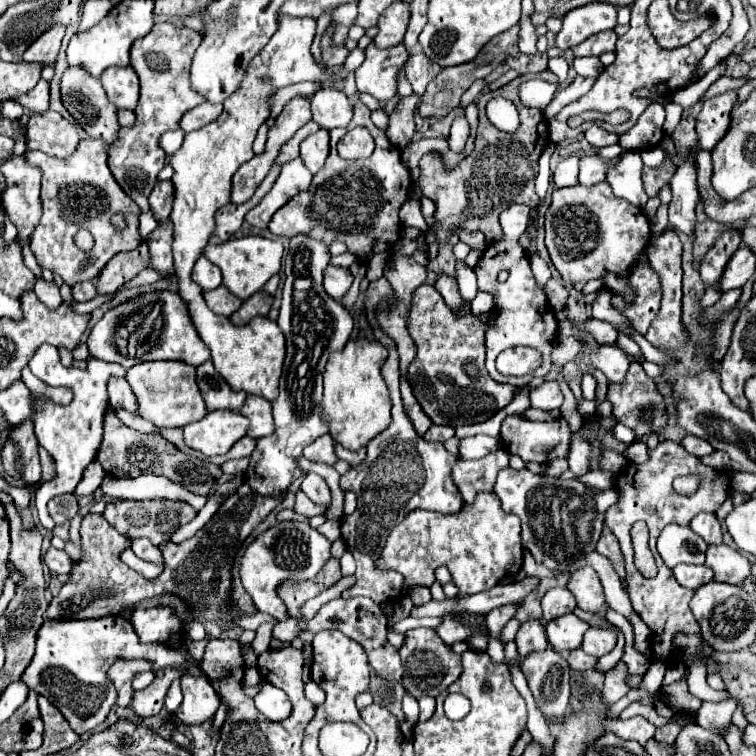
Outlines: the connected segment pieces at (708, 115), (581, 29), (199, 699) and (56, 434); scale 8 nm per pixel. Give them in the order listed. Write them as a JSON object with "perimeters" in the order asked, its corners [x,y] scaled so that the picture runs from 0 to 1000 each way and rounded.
{"perimeters":[[[[960,120],[947,128],[939,128],[931,134],[931,142],[921,157],[921,173],[923,173],[923,192],[934,200],[942,200],[944,192],[960,179],[966,171],[966,147],[974,136],[976,120]]],[[[780,4],[770,12],[757,12],[751,22],[743,25],[743,41],[735,46],[735,62],[749,67],[759,60],[767,60],[778,49],[794,41],[815,36],[815,9]]],[[[241,893],[238,906],[241,906],[243,927],[241,927],[238,938],[228,946],[230,954],[243,956],[243,959],[251,959],[251,956],[262,959],[286,943],[288,919],[272,896]]],[[[56,456],[56,462],[50,462],[50,467],[40,475],[37,480],[40,491],[56,501],[63,509],[87,509],[98,517],[98,528],[93,536],[82,538],[82,536],[71,536],[63,528],[50,528],[45,525],[45,541],[48,546],[48,562],[45,562],[45,573],[50,586],[71,604],[71,618],[74,626],[66,636],[61,636],[50,649],[48,649],[48,671],[50,671],[50,687],[53,694],[63,702],[69,702],[69,684],[61,676],[61,665],[82,652],[98,652],[101,642],[108,634],[108,623],[116,618],[116,612],[122,612],[127,607],[130,599],[130,589],[135,583],[135,560],[138,560],[138,546],[143,538],[143,520],[140,520],[140,504],[148,496],[164,499],[167,488],[161,488],[161,483],[151,483],[151,480],[140,480],[140,478],[130,478],[122,475],[114,485],[114,491],[101,488],[101,485],[82,485],[79,472],[77,472],[77,462],[71,462],[69,456]]]]}

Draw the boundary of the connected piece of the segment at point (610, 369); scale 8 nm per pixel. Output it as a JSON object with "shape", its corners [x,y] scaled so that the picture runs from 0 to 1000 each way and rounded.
{"shape":[[[796,456],[791,464],[783,467],[783,480],[800,495],[806,504],[823,507],[831,488],[828,472],[836,472],[836,470]]]}

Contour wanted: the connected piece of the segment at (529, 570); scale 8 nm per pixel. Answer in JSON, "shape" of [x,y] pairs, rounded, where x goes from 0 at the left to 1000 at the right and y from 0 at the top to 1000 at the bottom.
{"shape":[[[693,729],[690,755],[693,755],[698,763],[733,763],[733,761],[741,758],[741,755],[725,755],[725,753],[717,753],[717,747],[706,745],[706,737],[704,737],[698,729]]]}

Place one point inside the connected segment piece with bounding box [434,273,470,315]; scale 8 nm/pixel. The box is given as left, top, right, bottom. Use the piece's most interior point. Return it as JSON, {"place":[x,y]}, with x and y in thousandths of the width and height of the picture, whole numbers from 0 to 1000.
{"place":[590,377]}

